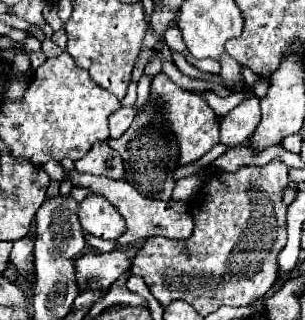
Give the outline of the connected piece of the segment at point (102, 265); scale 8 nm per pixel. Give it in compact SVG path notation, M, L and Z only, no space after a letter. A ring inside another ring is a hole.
M143 243L131 249L117 249L111 253L89 253L77 259L77 283L79 291L85 289L109 289L119 275L123 275L135 255L143 249Z

